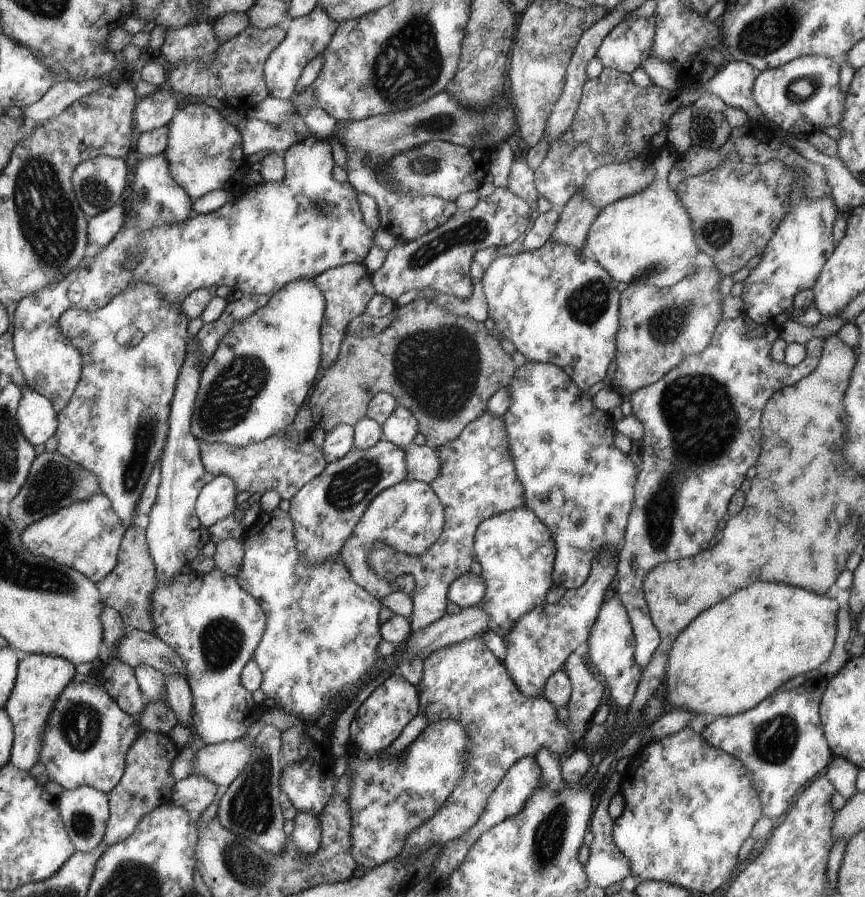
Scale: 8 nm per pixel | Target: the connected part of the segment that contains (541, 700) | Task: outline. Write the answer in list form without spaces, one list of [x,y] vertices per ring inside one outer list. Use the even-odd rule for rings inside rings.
[[[481,635],[438,649],[423,660],[423,677],[417,686],[420,713],[429,720],[429,724],[446,719],[454,719],[462,723],[473,743],[470,746],[469,759],[466,762],[464,778],[462,778],[461,783],[453,790],[453,794],[449,796],[448,802],[442,805],[440,811],[436,812],[429,821],[421,824],[420,827],[410,831],[409,838],[406,839],[405,847],[401,852],[403,859],[410,855],[418,855],[419,852],[421,854],[422,851],[428,851],[432,847],[442,847],[443,844],[457,839],[469,828],[472,828],[485,814],[489,796],[505,778],[509,768],[512,768],[520,759],[532,755],[536,756],[542,747],[549,748],[555,752],[555,755],[561,756],[584,736],[588,722],[593,720],[593,716],[597,712],[596,708],[601,706],[604,686],[576,653],[569,656],[562,669],[571,680],[573,688],[570,702],[567,704],[570,715],[566,723],[558,719],[557,708],[549,700],[543,696],[526,696],[517,687],[504,662],[486,647]]]

